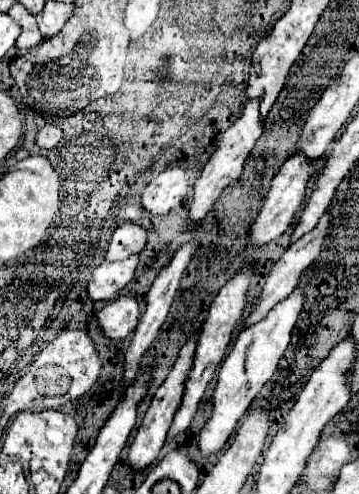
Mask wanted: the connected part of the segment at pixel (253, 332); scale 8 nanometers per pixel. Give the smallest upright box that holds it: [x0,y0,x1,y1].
[197,288,303,454]

